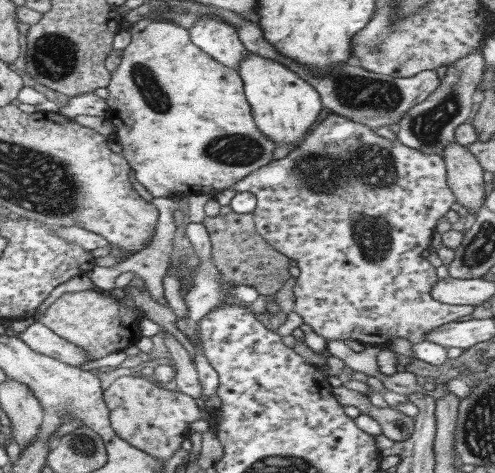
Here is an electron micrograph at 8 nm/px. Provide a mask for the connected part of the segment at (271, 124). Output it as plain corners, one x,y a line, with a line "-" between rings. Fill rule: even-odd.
252,53
241,62
238,73
258,131
277,145
298,147
324,109
317,90
280,63

